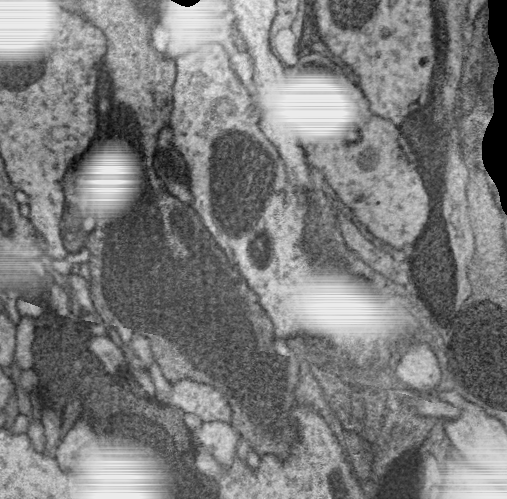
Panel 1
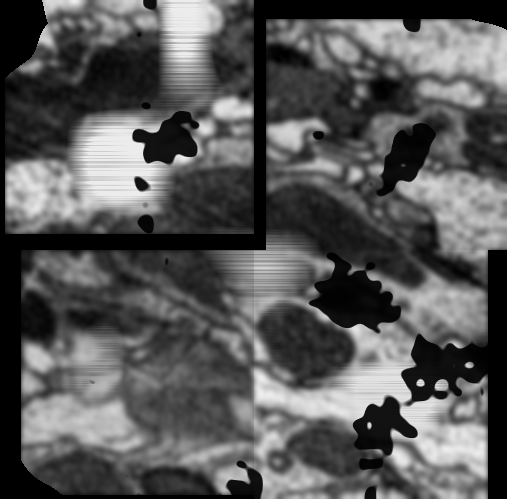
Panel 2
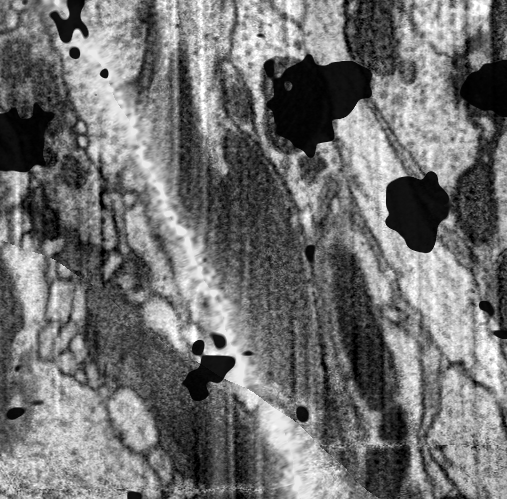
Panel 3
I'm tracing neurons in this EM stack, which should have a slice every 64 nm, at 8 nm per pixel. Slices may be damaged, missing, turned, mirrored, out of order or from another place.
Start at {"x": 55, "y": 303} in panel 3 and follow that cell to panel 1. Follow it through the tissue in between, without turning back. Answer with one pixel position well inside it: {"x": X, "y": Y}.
{"x": 3, "y": 337}

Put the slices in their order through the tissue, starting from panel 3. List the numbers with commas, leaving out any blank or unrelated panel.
3, 2, 1

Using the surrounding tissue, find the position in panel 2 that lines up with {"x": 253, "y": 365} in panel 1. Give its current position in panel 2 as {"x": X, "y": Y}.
{"x": 186, "y": 215}

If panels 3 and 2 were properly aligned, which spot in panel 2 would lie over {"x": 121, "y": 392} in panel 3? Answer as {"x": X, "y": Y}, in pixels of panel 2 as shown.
{"x": 219, "y": 19}

